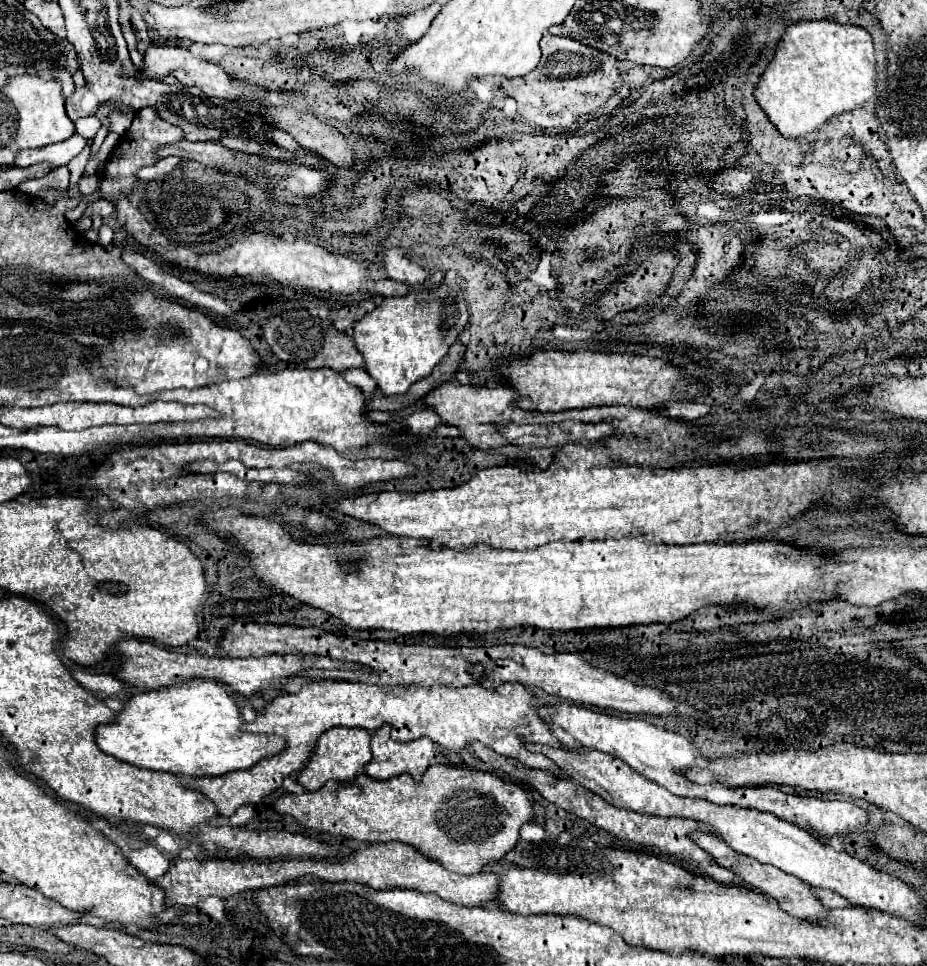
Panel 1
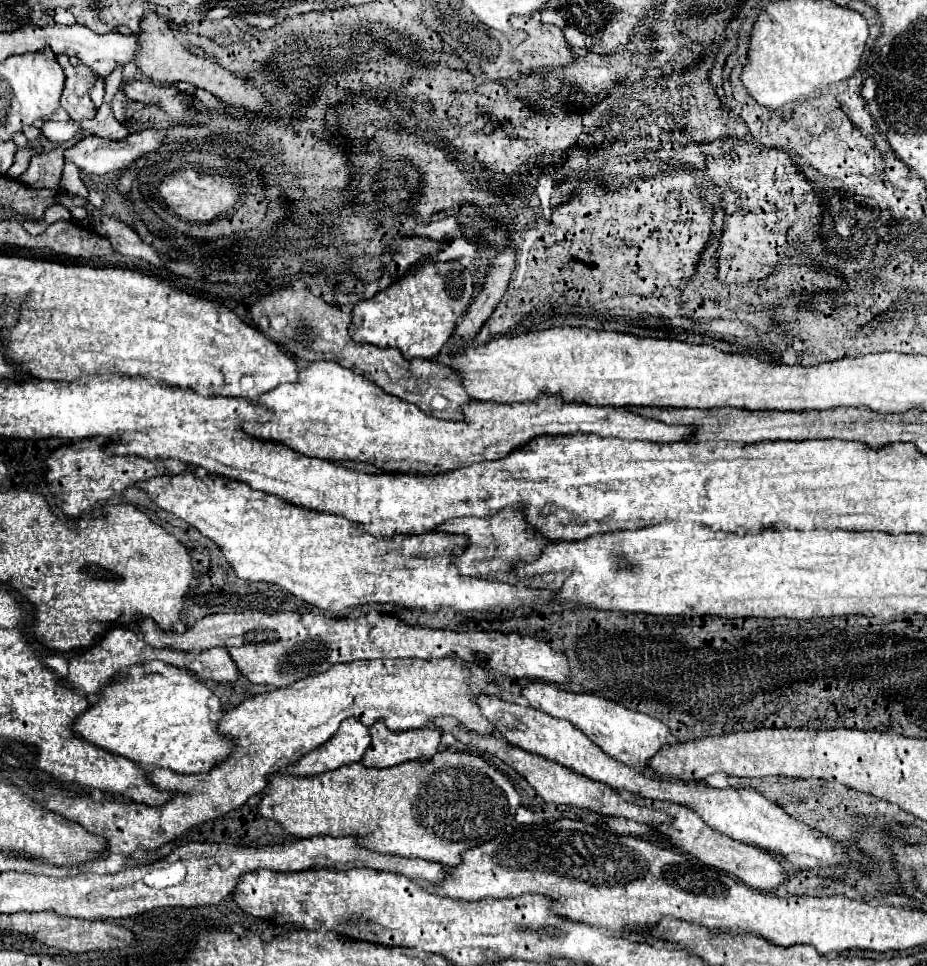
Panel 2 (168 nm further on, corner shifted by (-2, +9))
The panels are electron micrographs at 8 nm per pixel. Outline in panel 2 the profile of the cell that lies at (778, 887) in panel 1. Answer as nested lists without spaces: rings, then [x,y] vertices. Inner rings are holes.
[[[662,802],[662,810],[668,812],[670,816],[674,816],[674,824],[670,824],[670,826],[662,824],[656,830],[660,834],[664,834],[666,838],[670,838],[676,848],[682,848],[684,852],[690,852],[692,856],[700,858],[704,864],[714,866],[716,870],[724,871],[727,874],[732,874],[732,876],[740,878],[742,882],[746,882],[748,886],[758,888],[758,890],[766,890],[766,892],[776,890],[786,880],[786,872],[784,872],[780,860],[776,856],[768,854],[766,850],[760,850],[756,846],[746,846],[742,842],[736,842],[736,840],[728,838],[726,834],[716,832],[714,828],[706,826],[706,822],[700,816],[696,816],[694,810],[690,810],[686,806],[676,806],[676,804],[670,804],[670,802]]]

